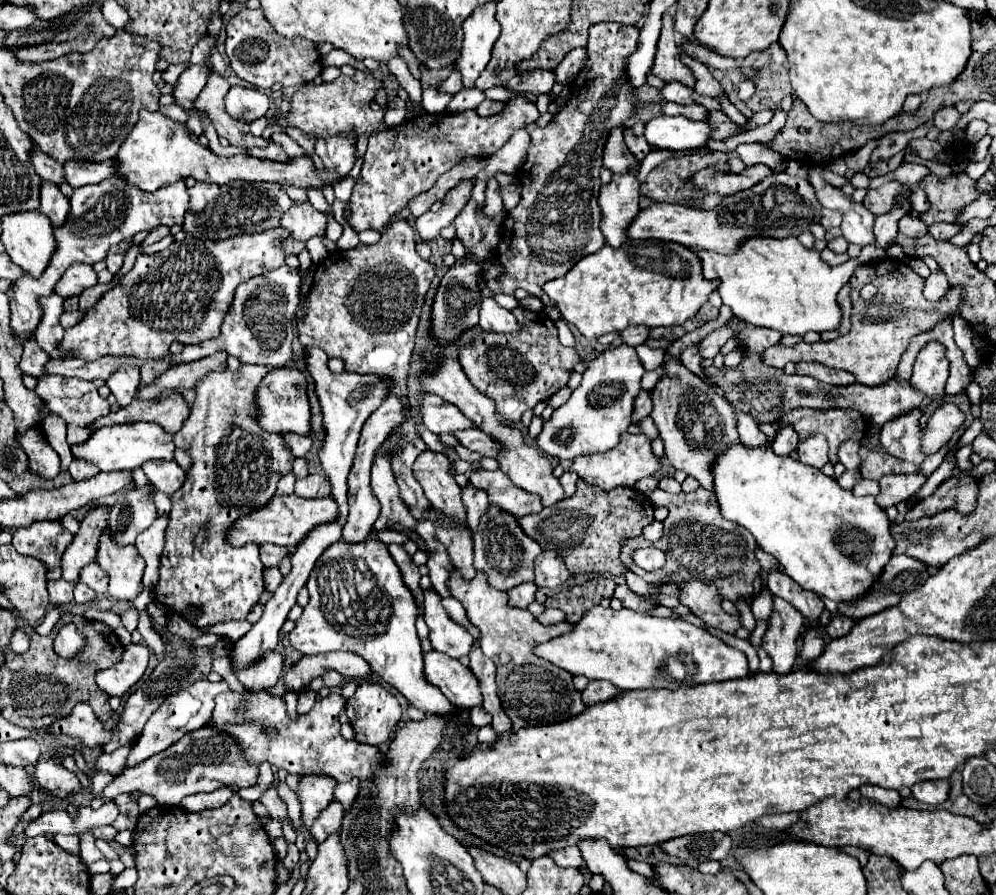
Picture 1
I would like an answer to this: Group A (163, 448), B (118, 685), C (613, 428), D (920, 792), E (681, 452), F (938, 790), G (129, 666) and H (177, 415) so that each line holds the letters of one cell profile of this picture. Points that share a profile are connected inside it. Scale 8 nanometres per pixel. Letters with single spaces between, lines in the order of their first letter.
A
B G
C
D F
E
H

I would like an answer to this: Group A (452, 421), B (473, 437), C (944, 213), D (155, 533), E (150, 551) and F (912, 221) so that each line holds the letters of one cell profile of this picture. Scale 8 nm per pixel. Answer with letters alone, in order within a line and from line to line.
A
B
C
D E
F

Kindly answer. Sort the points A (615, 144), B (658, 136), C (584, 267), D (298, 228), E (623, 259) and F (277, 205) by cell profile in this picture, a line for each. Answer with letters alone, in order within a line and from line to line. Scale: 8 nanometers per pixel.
A
B
C E
D
F

